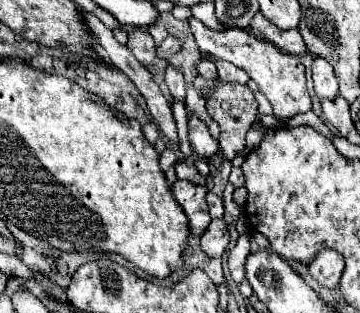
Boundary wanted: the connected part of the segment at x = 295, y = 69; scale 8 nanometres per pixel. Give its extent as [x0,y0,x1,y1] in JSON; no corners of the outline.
[187,19,311,119]

